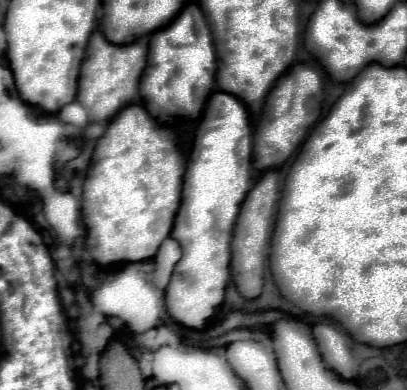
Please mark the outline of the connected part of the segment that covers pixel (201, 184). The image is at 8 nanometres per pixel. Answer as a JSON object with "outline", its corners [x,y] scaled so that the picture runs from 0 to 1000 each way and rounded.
{"outline":[[[528,236],[479,333],[450,462],[445,533],[420,595],[420,610],[445,626],[450,656],[430,677],[420,723],[405,738],[405,774],[415,810],[459,841],[499,846],[509,821],[548,779],[563,723],[568,595],[587,533],[622,477],[617,354],[617,303],[592,256],[553,236]]]}

